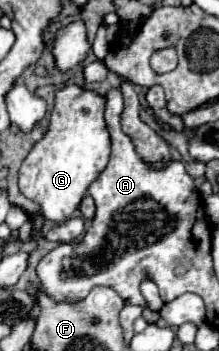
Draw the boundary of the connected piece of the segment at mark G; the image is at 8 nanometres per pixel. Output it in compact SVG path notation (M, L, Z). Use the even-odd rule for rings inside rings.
M64 85L54 95L48 133L34 145L20 167L20 191L38 201L42 215L62 223L72 217L86 195L88 185L98 179L110 159L110 133L104 119L106 97L80 85Z

